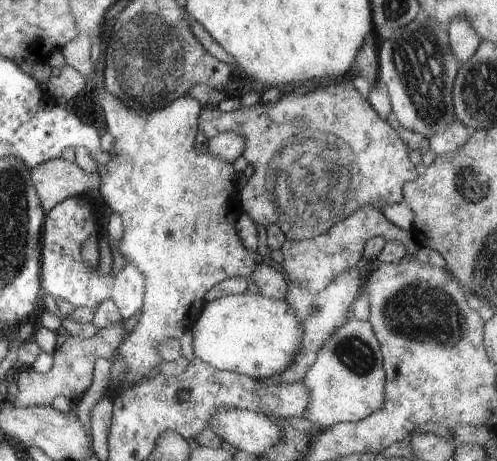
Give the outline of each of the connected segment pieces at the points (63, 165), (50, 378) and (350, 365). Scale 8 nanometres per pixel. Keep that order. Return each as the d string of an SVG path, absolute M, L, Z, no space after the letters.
M59 158L33 168L31 184L35 186L35 192L39 194L41 200L41 208L47 214L49 210L53 210L57 204L71 196L81 196L87 194L89 190L99 192L103 182L97 172L87 174L77 164Z
M109 324L107 328L97 330L97 334L93 334L89 340L81 340L77 336L67 336L67 340L55 348L53 352L53 366L47 374L37 374L31 368L19 372L17 376L17 396L13 400L9 400L13 406L19 408L29 408L29 406L43 406L43 408L51 408L53 398L57 396L65 396L71 402L77 402L85 390L91 386L93 382L93 368L95 368L95 360L103 358L103 360L113 360L117 348L123 344L127 332L123 330L123 324Z
M347 320L337 332L319 348L313 366L301 380L307 386L309 404L303 418L315 422L321 430L337 424L355 424L385 404L385 372L383 354L375 338L373 326L365 320Z

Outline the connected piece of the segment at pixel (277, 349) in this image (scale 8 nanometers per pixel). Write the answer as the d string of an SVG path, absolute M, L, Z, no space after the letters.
M233 294L205 302L195 324L189 328L193 354L221 372L235 372L253 380L279 376L295 360L303 330L291 306L283 300L269 300L261 294Z

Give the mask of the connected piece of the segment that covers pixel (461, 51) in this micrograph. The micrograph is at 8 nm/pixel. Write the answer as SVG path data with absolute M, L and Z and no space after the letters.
M461 16L451 18L451 22L447 24L447 34L449 34L451 52L459 60L459 64L467 62L475 54L477 46L481 44L479 34L473 30L469 20Z

